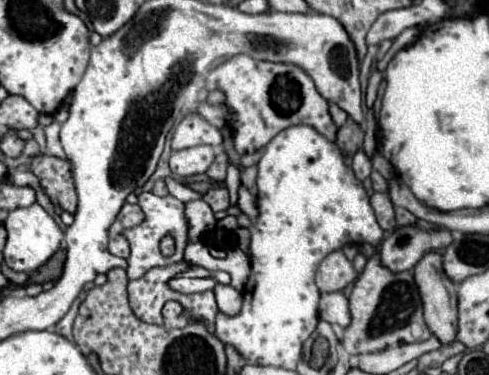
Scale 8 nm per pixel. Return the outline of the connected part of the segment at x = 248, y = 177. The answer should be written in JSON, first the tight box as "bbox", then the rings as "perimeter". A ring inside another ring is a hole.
{"bbox":[242,166,258,194],"perimeter":[[[256,166],[244,168],[244,172],[242,172],[242,184],[244,184],[252,194],[256,194],[256,172],[258,172]]]}

